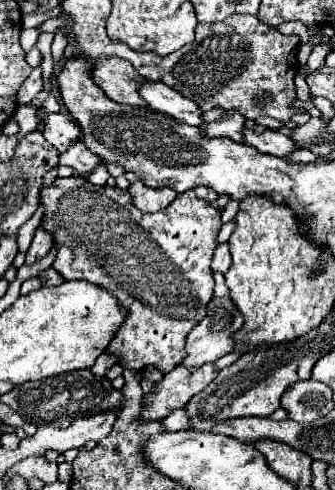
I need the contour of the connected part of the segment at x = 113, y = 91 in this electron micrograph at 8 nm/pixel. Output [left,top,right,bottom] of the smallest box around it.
[92,58,148,108]

